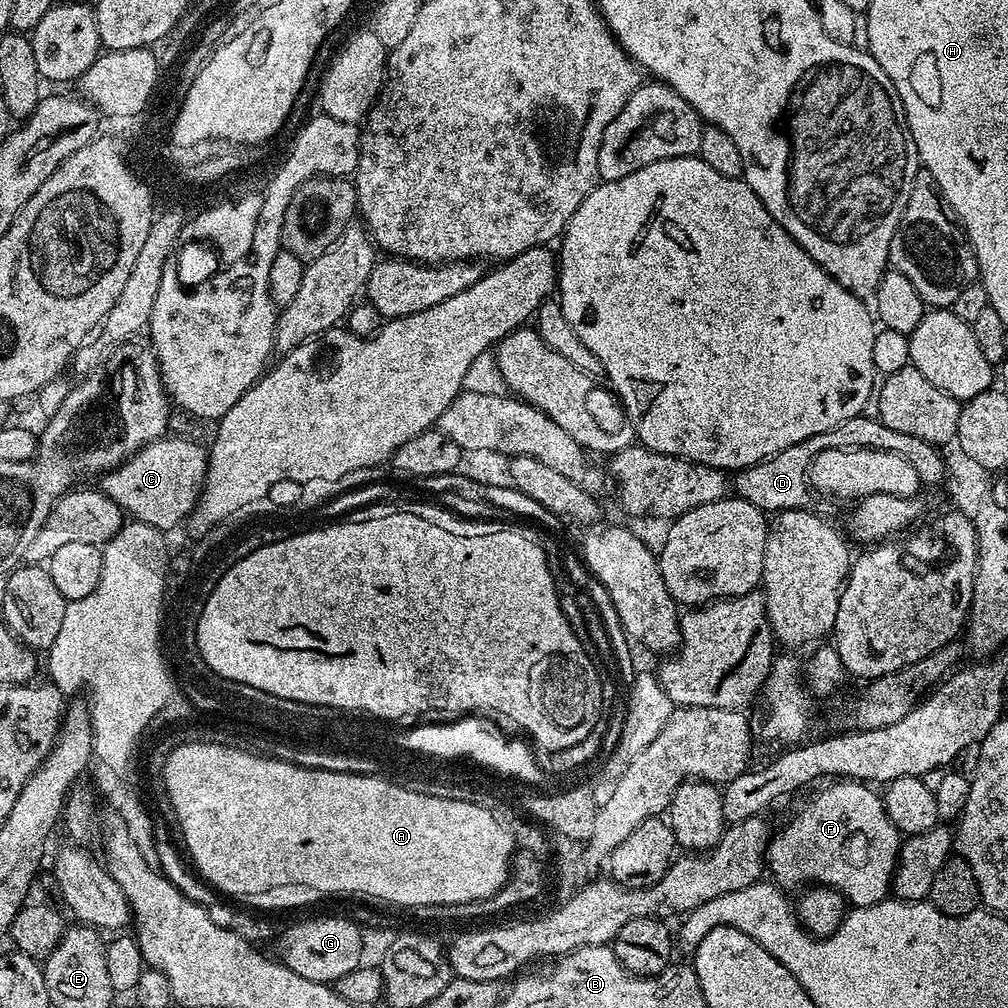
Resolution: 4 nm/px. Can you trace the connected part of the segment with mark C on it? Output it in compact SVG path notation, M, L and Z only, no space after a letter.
M171 436L140 448L125 464L119 464L116 471L105 472L98 484L99 491L110 497L133 521L161 530L176 528L187 521L200 503L204 475L208 472L205 445Z

